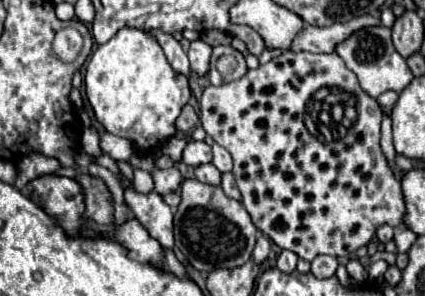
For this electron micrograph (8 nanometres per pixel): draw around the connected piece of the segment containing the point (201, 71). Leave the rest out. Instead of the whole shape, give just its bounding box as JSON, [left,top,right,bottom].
[187,39,211,75]

